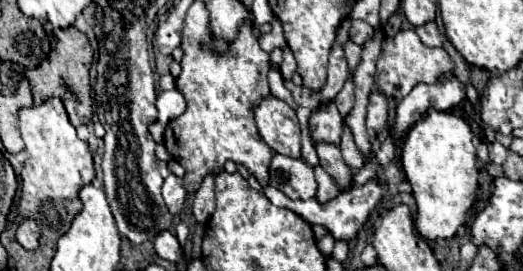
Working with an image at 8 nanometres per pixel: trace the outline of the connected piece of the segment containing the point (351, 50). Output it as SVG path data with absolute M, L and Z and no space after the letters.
M346 41L346 45L344 45L344 55L346 55L346 61L348 61L348 71L350 71L350 73L352 73L352 71L358 67L358 63L360 63L360 51L362 51L360 45L356 45L356 43L352 43L352 41Z

